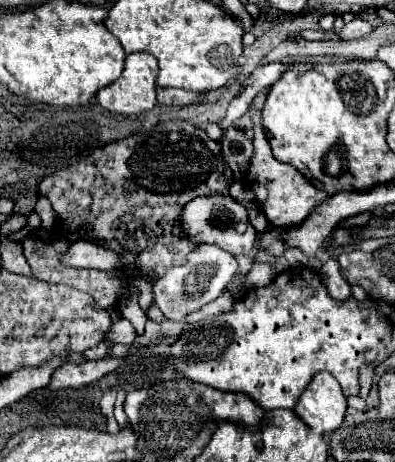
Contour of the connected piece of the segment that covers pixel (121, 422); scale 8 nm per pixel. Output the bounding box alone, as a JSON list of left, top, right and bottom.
[114,389,128,427]

